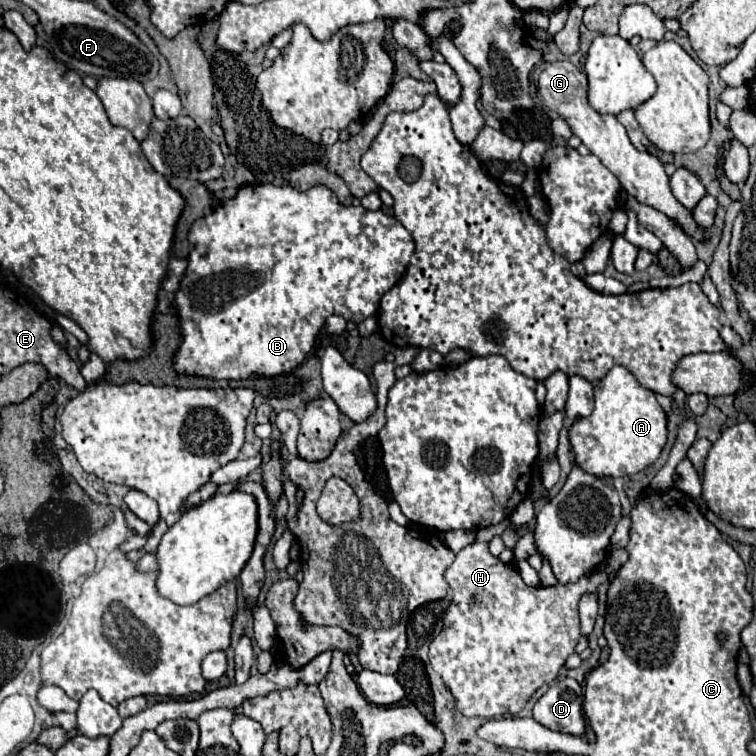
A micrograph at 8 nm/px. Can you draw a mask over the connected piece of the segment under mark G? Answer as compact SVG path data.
M569 60L543 62L541 72L539 72L539 80L537 80L537 94L549 110L557 112L569 124L571 132L581 138L581 142L589 148L589 152L595 154L617 176L617 180L621 182L625 192L633 194L639 202L661 210L671 220L679 222L679 226L683 228L685 234L699 238L699 240L705 240L705 230L701 230L693 222L693 216L673 198L671 188L669 188L669 176L665 174L661 160L657 160L649 152L633 150L633 144L629 142L623 124L615 116L597 114L589 106L589 102L587 102L587 76L583 70L579 70Z

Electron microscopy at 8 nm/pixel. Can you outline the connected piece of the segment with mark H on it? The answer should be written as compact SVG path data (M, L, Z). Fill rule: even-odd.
M473 542L457 552L455 562L445 570L445 580L449 584L451 602L443 616L443 630L429 644L431 666L451 690L455 708L461 710L461 714L501 718L507 714L519 714L545 680L551 684L557 678L567 656L575 652L581 636L577 610L579 598L585 592L595 592L597 586L607 580L607 574L595 572L589 574L589 578L581 578L581 582L565 586L557 584L549 588L531 588L521 580L511 562L501 562L499 556L489 552L487 542Z

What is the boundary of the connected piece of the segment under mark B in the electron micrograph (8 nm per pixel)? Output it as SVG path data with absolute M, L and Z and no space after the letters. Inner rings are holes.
M273 184L241 186L233 198L229 198L225 204L215 208L209 216L197 218L187 238L189 238L189 244L193 244L193 250L189 254L187 270L179 282L179 288L173 300L177 318L179 318L179 328L181 328L181 344L171 356L171 366L177 374L203 376L211 380L243 380L253 374L269 378L269 376L279 376L279 374L295 370L299 364L303 364L303 360L313 350L315 338L331 314L339 314L345 320L353 320L355 324L373 316L379 308L381 296L401 280L415 250L415 242L411 234L393 216L387 216L381 210L371 212L371 210L365 210L363 206L341 206L335 194L325 186L315 186L307 192L299 192L291 186L273 186Z

